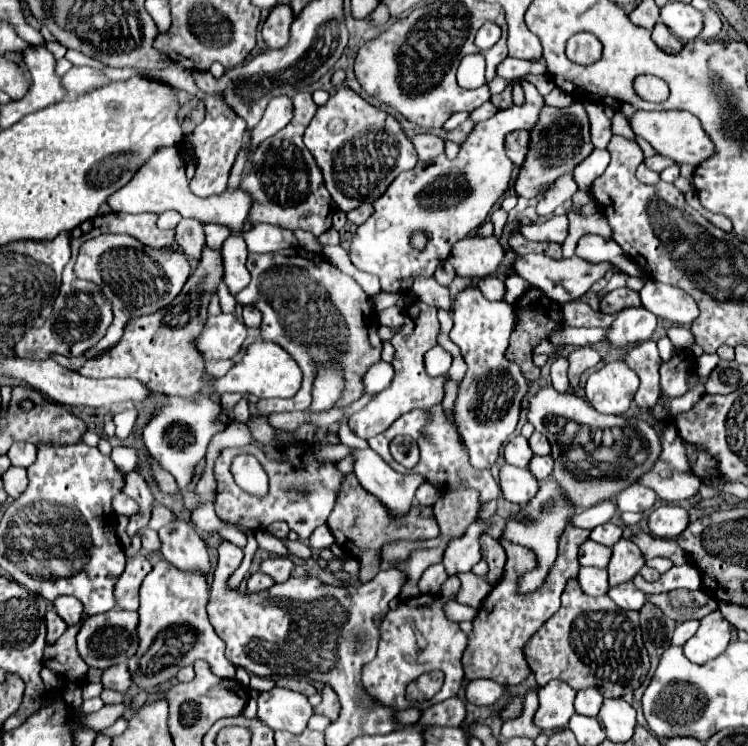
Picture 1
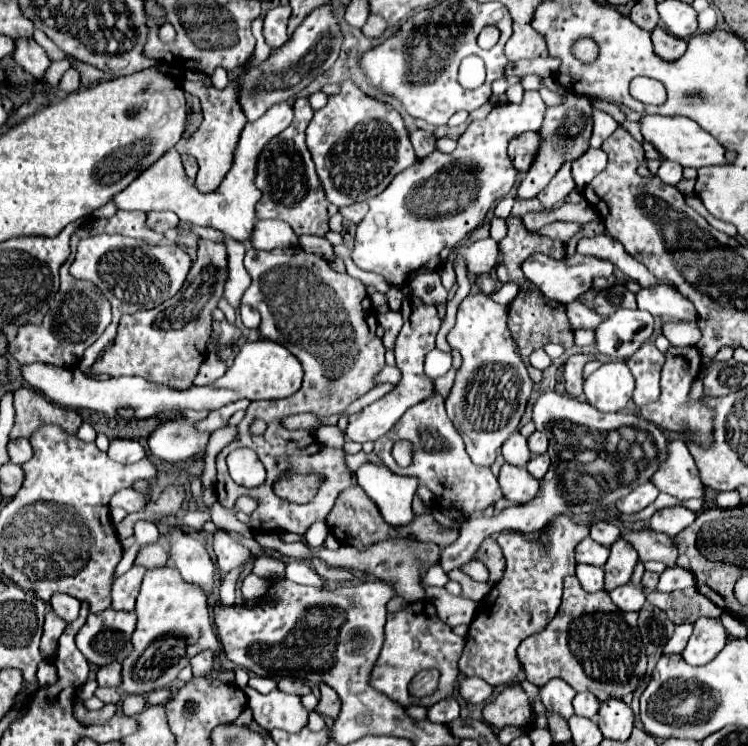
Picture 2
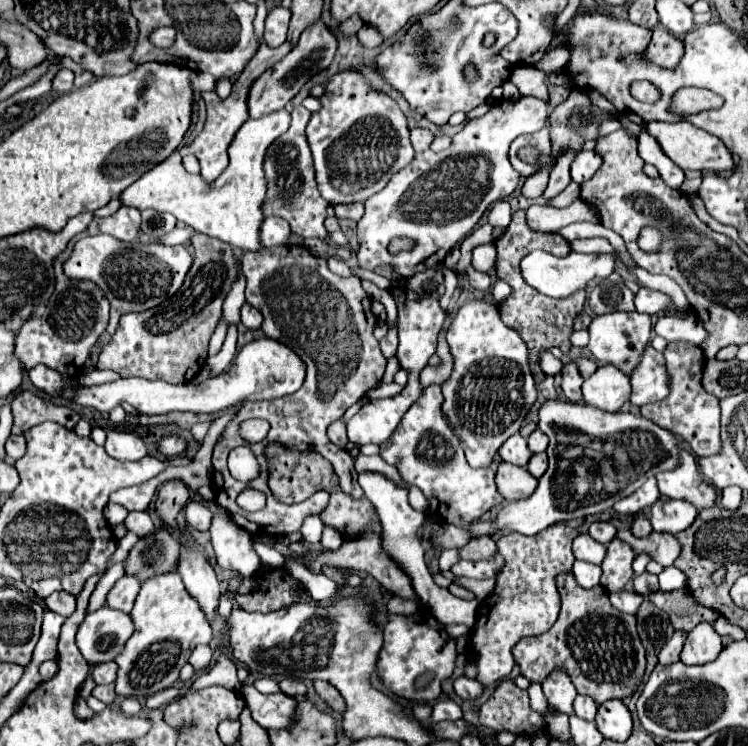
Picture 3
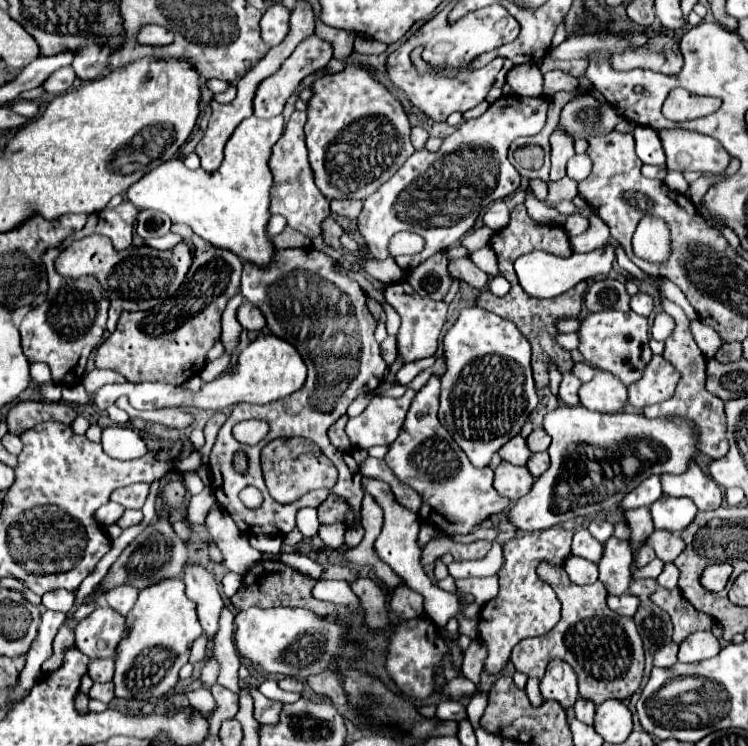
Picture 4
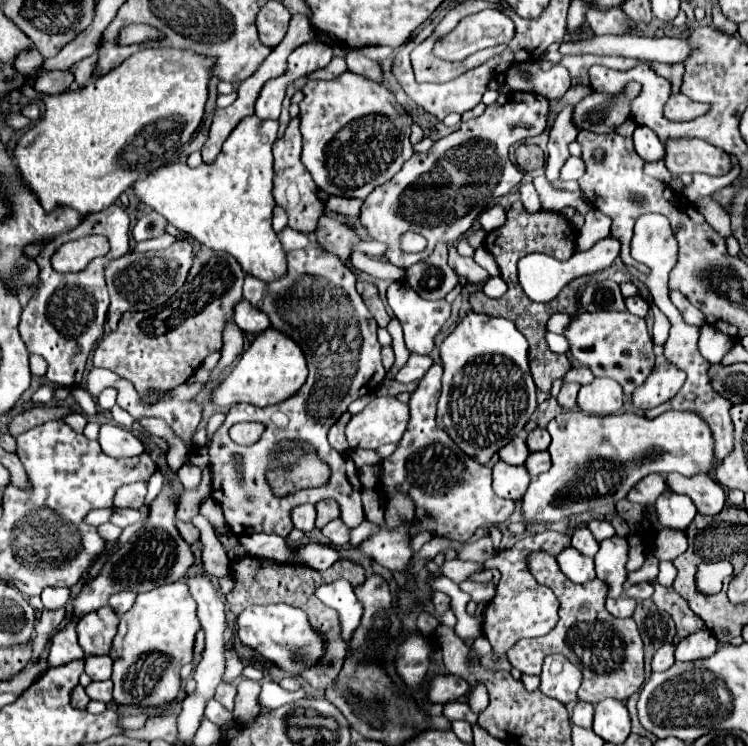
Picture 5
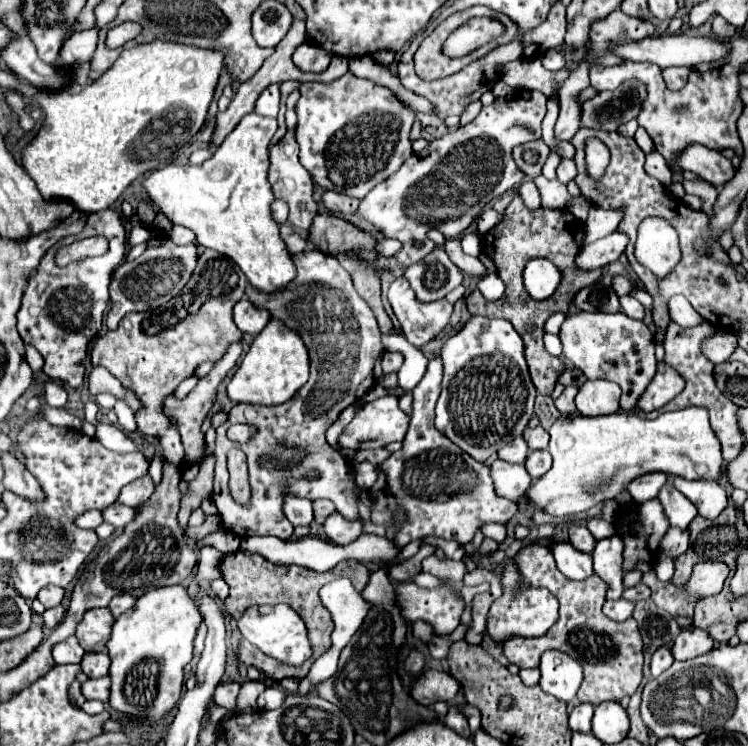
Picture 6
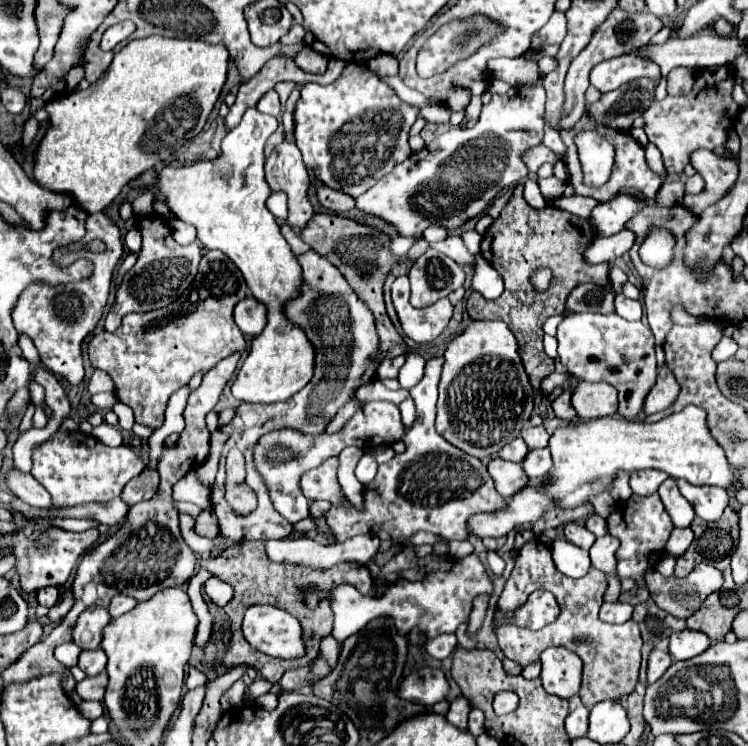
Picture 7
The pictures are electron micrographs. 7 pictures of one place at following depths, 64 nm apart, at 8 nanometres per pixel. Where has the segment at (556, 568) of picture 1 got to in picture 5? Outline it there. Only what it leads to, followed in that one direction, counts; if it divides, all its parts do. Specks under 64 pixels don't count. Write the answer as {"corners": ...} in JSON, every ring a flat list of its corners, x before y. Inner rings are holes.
{"corners":[[540,532,540,534,532,534,532,536,522,538,514,548,500,552,498,556,494,556,488,562,494,568,498,568,502,574,498,588,496,588,496,596,490,600,488,610,486,610,486,620,482,624,482,632,492,644,494,658,504,656,514,646,514,642,518,642,520,638,544,636,546,632,550,632,556,626,556,622,558,622,558,600,550,588,540,586,532,578,532,574,526,570,526,556,530,552,536,552,536,550,542,550,542,552,556,556,558,550,564,550,566,546,570,546,570,538,566,534],[510,572,514,572,514,574,510,576]]}

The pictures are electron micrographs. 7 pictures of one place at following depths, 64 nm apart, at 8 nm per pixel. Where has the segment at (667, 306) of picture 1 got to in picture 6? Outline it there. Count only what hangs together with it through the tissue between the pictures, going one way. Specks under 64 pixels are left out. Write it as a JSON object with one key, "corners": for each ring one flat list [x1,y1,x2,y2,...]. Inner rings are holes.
{"corners":[[622,296,620,298,620,306,622,306,622,312,630,318,636,318,636,320,642,320,644,318,644,306,632,298,632,296]]}

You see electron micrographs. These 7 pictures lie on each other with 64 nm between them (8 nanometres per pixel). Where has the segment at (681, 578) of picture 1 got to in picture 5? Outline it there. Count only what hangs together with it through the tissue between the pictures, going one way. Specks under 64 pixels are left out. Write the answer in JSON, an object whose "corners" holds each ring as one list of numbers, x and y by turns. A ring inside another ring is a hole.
{"corners":[[662,560,662,562,660,562,660,572,658,572,658,578,656,578,656,580,658,580,662,586,672,586,674,578,676,578,676,568,674,568,674,564]]}

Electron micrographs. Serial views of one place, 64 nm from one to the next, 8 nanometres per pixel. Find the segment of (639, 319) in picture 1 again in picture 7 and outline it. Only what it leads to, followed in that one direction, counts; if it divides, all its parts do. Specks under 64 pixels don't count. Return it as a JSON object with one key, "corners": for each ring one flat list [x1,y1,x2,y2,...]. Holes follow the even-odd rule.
{"corners":[[566,314,558,326,558,358,576,380,606,382,618,390,618,416,634,420,656,382,654,336,644,322,628,322,618,314]]}

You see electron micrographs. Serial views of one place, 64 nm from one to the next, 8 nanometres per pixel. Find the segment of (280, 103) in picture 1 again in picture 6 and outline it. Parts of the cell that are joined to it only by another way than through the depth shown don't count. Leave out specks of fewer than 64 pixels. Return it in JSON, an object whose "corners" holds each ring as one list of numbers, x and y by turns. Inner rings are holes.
{"corners":[[250,112,220,144,214,158,198,166,170,164,144,180,148,198,158,212,166,214,172,224,190,228,204,248,214,248,230,256,246,274,248,282,264,294,282,292,296,278,294,260,270,214,274,194,266,172,268,144,276,128,276,118]]}

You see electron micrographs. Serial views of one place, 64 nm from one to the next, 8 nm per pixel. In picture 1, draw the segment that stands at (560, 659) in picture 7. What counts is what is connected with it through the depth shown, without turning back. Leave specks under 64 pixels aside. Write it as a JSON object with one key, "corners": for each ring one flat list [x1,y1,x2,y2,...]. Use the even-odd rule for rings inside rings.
{"corners":[[552,680,538,692,540,708,534,716,534,724,542,730,566,726,574,714,576,692,562,680]]}

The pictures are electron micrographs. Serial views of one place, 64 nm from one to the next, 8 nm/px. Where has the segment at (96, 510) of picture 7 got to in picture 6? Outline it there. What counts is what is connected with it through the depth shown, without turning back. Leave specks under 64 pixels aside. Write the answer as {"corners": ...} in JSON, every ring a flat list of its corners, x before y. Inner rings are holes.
{"corners":[[114,502,114,504,110,504,108,508,102,510,102,518,104,518,104,522,108,522,114,528,120,528,122,530,128,522,134,520,134,508,124,506,120,502]]}

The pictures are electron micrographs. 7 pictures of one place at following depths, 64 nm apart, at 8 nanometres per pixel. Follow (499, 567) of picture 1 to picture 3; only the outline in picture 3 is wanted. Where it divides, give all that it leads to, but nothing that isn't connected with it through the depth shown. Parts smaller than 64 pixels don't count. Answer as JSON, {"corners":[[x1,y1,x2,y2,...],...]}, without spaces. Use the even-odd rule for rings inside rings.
{"corners":[[482,536,482,538,470,540,460,550,460,558,462,560,484,560,484,558,490,558,494,550,496,550,496,542,490,536]]}

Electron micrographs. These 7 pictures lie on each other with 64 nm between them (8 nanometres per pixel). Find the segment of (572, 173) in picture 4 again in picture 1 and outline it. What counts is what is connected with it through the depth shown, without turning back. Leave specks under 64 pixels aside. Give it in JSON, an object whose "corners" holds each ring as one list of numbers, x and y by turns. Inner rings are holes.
{"corners":[[594,148,592,154,574,168,574,180,576,180,578,188,580,188,580,190,590,190,592,182,594,182,600,174,604,174,608,162,610,162,608,150,598,150,598,148]]}

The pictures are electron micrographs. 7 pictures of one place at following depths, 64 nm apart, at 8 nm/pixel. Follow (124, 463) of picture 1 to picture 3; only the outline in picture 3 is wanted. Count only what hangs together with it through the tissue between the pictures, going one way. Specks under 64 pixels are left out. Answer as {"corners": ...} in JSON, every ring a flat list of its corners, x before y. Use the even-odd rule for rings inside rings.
{"corners":[[108,430,104,448,116,460,140,460,148,454,140,436,124,430]]}

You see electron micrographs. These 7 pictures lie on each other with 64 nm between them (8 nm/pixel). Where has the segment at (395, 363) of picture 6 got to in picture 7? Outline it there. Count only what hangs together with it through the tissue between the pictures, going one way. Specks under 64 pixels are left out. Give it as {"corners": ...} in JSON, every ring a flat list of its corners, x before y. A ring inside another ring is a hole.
{"corners":[[404,356,390,358,390,360,386,358,386,362,380,362,376,378,378,378,378,380,386,380,386,378,398,378,398,370,402,368,402,364,404,364]]}

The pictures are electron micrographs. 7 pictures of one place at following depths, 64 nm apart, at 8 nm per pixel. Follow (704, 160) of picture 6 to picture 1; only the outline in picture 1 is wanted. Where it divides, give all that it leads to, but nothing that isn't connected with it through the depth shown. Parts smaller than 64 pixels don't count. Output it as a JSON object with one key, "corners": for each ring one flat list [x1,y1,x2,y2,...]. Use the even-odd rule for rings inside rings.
{"corners":[[672,110,672,112,638,112,638,114,634,114,634,118,630,118,630,126,632,126,634,134,648,140,650,146,658,154,672,158,676,164,698,166,716,154,714,142,702,130,698,118,694,118,692,114,686,114,686,112,678,112,678,110]]}

